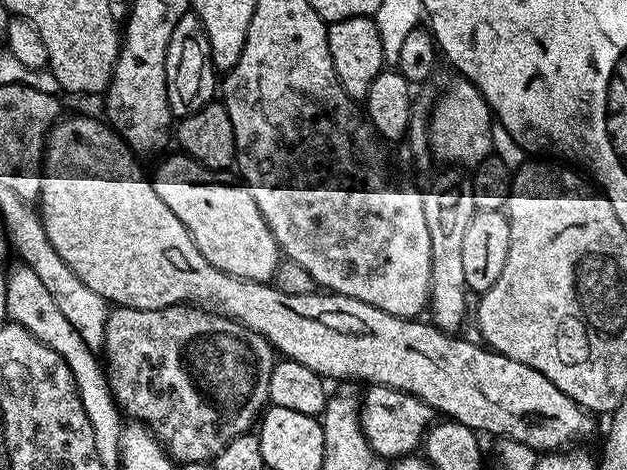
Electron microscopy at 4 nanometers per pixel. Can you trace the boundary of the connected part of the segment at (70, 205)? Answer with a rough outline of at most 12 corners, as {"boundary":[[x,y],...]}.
{"boundary":[[114,127],[46,135],[37,210],[108,304],[205,307],[324,380],[570,448],[549,377],[430,321],[221,273]]}

